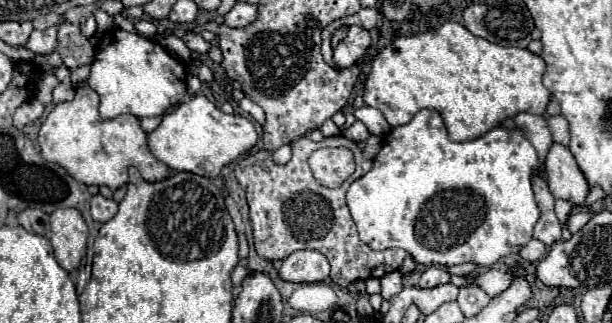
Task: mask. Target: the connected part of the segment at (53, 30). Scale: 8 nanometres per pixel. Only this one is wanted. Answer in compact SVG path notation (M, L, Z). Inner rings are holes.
M48 27L48 29L44 29L44 31L32 31L30 41L26 43L26 47L28 47L30 51L42 53L42 55L54 53L54 51L56 51L56 45L58 45L56 33L58 33L58 27Z

